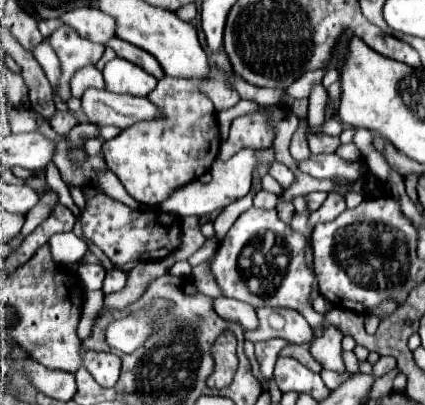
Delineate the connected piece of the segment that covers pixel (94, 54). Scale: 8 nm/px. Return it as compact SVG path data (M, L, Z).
M67 25L57 29L49 37L49 43L55 49L57 57L61 59L63 75L59 81L59 95L63 97L63 101L67 101L71 95L69 93L69 79L73 77L73 73L83 65L95 65L101 59L105 47L99 43L91 43L89 39L79 37L79 33Z

